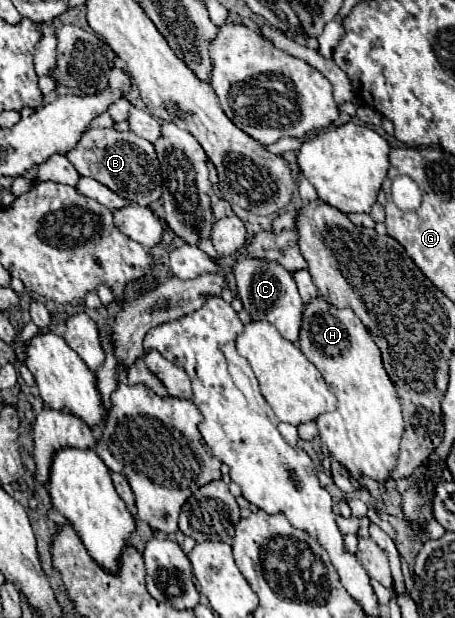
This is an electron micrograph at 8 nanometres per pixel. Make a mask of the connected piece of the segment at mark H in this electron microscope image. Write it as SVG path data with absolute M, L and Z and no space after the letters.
M320 297L304 309L298 347L338 397L338 421L316 421L320 439L330 457L354 479L358 479L358 475L366 475L378 483L386 483L396 467L404 421L396 389L384 371L380 351L366 327L352 309L334 309Z

